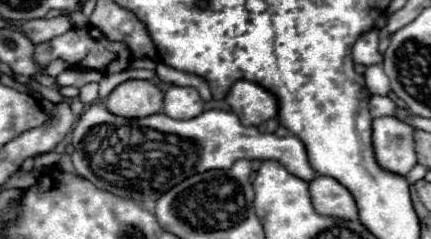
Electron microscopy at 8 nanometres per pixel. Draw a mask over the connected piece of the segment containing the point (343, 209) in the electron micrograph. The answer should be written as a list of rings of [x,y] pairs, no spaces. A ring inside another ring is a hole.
[[[321,175],[315,177],[309,183],[309,191],[313,207],[319,215],[329,215],[347,221],[359,219],[353,195],[349,195],[349,191],[333,177],[321,177]]]

